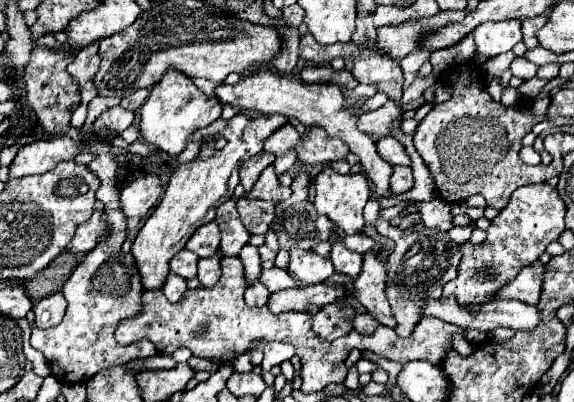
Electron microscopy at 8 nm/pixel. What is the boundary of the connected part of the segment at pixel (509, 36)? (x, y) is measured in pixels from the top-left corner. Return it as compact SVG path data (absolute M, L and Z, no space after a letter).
M502 20L502 22L480 24L472 32L474 42L476 42L476 52L486 58L492 58L492 56L512 50L512 46L522 40L520 26L522 26L520 20Z

